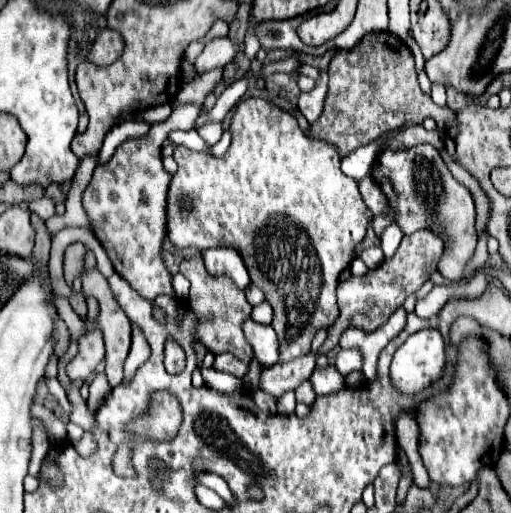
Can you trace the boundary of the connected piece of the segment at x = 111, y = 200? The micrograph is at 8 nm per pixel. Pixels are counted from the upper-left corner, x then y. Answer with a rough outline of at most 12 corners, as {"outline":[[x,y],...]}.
{"outline":[[178,104],[120,144],[84,190],[114,270],[174,296],[160,258],[172,178],[160,150],[202,104]]}

